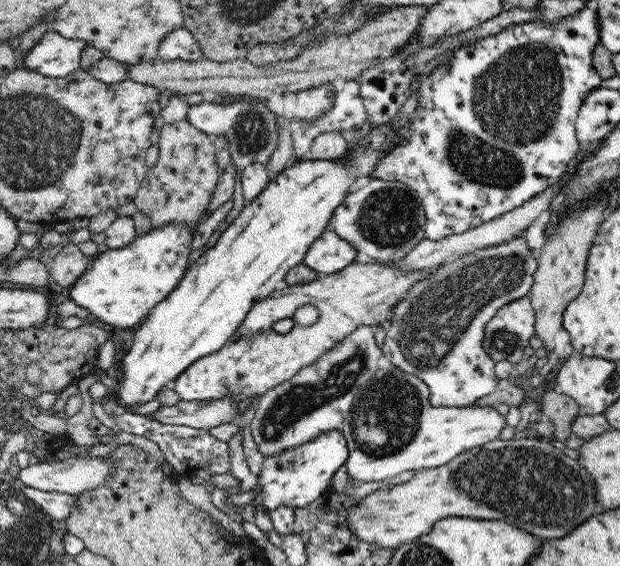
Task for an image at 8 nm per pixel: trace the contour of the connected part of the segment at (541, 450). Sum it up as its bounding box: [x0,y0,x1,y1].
[347,437,595,550]

